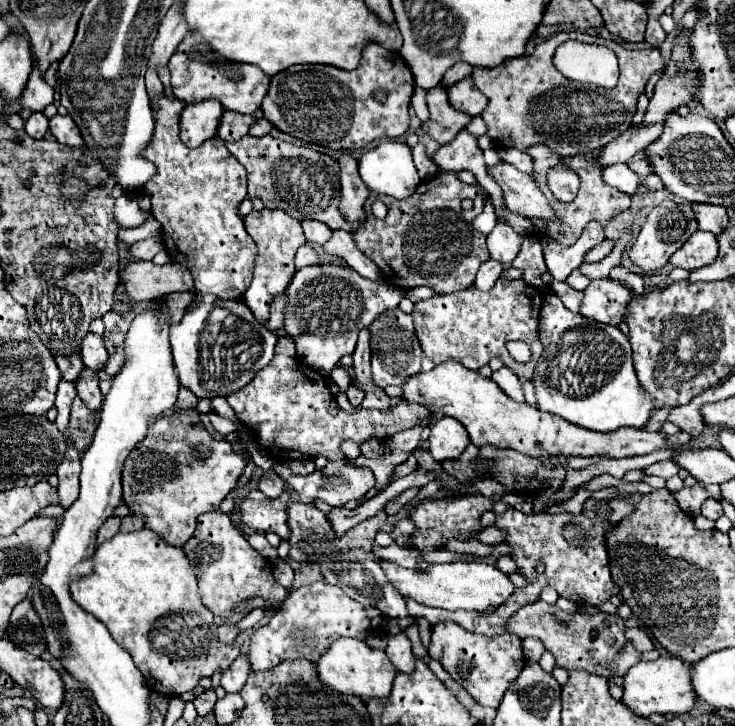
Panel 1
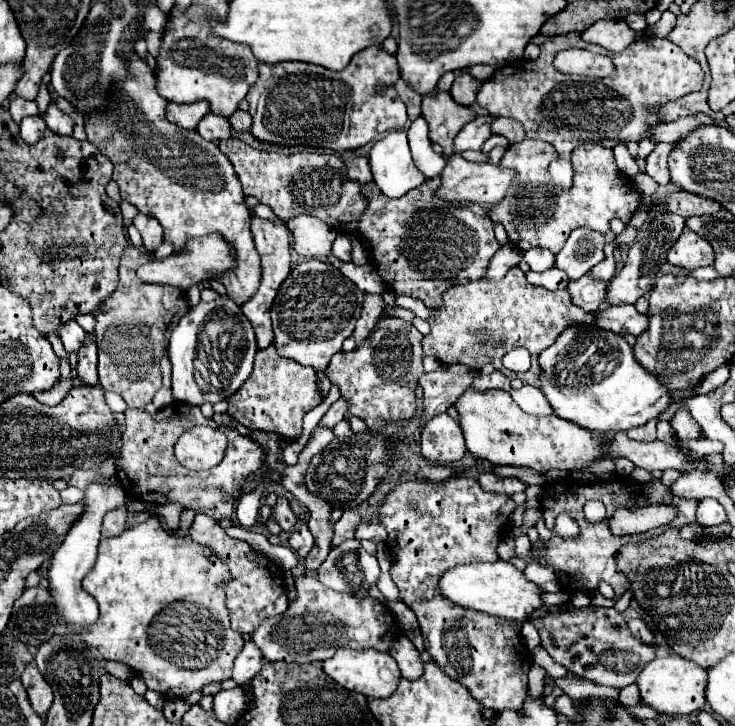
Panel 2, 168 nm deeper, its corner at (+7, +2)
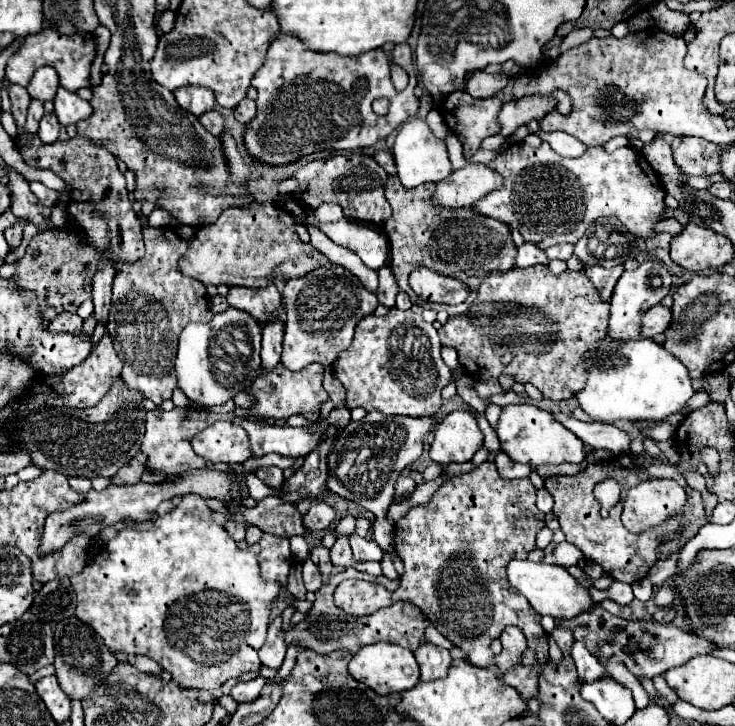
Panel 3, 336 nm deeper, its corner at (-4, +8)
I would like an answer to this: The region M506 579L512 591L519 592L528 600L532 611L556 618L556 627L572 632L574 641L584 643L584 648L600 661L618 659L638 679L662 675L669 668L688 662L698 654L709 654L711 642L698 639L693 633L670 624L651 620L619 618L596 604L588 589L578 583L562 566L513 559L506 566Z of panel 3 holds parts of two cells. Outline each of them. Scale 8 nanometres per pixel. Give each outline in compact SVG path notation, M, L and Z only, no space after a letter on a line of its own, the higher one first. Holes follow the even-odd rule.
M513 559L508 561L505 575L508 587L523 595L524 599L528 600L532 611L537 612L541 617L547 615L552 618L571 619L584 612L584 609L591 609L593 605L596 605L596 602L589 596L588 589L580 585L566 568L556 564Z
M596 604L591 609L584 609L579 615L567 619L556 618L556 627L572 632L574 641L584 643L584 648L600 661L618 659L638 679L662 675L669 668L688 662L698 654L709 654L711 642L698 639L693 633L670 624L659 624L651 620L619 618Z

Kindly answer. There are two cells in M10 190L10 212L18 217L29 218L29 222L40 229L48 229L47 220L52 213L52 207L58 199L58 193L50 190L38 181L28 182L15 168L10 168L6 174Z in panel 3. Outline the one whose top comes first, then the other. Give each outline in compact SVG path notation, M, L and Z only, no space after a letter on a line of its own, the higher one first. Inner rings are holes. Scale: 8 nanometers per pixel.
M10 168L6 174L10 190L10 212L18 217L29 218L29 222L40 229L48 229L47 220L50 218L52 208L42 207L36 201L30 189L30 183L15 168Z
M32 181L30 183L31 192L36 196L36 201L40 203L42 207L52 208L55 206L55 202L58 199L58 193L55 190L50 190L44 184L38 181Z

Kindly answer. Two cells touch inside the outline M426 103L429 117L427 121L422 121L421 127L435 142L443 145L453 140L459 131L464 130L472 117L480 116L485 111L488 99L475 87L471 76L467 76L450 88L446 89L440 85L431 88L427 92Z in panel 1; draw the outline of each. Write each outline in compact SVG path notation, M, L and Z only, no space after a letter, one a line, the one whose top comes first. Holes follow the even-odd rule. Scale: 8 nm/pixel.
M471 76L463 78L446 89L449 105L453 109L471 117L480 116L485 111L488 99L475 87Z
M443 86L428 90L426 103L429 117L427 121L422 121L421 127L439 145L453 140L459 131L470 124L471 116L449 105L446 88Z

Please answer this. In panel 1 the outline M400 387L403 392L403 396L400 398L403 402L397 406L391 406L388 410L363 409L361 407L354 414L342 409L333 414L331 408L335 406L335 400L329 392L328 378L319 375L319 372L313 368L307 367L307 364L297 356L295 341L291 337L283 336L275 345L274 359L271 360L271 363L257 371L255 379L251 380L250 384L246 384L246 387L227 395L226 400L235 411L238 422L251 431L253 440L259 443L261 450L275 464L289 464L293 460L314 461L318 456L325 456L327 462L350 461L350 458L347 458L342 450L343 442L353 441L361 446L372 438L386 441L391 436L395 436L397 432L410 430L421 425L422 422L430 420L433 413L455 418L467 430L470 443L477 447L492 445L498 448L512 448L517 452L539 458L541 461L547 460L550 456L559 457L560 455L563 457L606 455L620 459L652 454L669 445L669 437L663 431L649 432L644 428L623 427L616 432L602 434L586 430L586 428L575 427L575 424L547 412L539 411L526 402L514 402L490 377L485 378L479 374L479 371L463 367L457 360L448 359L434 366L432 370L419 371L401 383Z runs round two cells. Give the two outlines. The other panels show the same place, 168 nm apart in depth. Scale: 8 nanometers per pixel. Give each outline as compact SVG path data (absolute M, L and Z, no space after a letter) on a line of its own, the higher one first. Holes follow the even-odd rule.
M288 336L278 339L274 349L274 359L271 363L260 371L257 371L254 380L250 384L246 384L240 391L231 392L226 397L227 403L233 408L238 422L242 426L251 431L251 436L261 450L275 462L275 464L288 463L295 460L312 460L318 456L325 456L327 462L350 461L345 456L342 445L343 442L353 441L361 446L367 440L377 438L377 440L386 441L395 436L397 432L410 430L419 426L424 421L431 418L431 414L422 404L414 404L409 402L401 402L397 406L391 406L388 410L361 409L354 414L339 409L335 414L331 412L331 408L335 406L335 400L331 396L328 388L328 378L319 375L319 372L313 368L307 367L296 352L295 341Z
M448 359L432 370L419 371L400 384L401 400L422 404L430 414L443 414L455 418L467 430L470 443L475 446L492 445L498 448L512 448L517 452L545 461L550 456L592 457L606 455L611 458L627 458L652 454L669 445L669 437L663 431L649 432L644 428L619 428L616 432L602 434L586 428L575 427L557 416L539 411L526 402L511 400L491 380Z

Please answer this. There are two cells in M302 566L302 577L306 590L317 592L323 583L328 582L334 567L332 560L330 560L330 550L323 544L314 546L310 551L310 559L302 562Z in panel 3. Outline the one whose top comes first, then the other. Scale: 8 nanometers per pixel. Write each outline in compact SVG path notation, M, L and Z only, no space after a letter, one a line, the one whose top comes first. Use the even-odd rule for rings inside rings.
M323 544L314 546L310 551L310 560L313 560L313 563L319 566L321 575L324 577L323 583L327 583L332 573L332 568L334 567L332 560L330 560L330 550Z
M307 559L305 562L302 562L302 571L303 571L303 582L306 590L309 592L317 592L319 587L323 585L323 579L319 566L313 563L313 560Z

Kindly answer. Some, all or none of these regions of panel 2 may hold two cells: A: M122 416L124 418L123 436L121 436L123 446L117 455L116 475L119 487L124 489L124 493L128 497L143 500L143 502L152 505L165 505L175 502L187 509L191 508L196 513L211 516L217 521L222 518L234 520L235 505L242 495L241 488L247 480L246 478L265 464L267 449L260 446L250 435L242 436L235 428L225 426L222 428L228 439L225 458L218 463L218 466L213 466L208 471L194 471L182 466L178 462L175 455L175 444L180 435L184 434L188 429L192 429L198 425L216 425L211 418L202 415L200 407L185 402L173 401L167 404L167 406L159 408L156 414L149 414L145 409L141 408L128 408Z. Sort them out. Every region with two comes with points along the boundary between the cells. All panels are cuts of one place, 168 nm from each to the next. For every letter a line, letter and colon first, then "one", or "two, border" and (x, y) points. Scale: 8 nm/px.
A: one

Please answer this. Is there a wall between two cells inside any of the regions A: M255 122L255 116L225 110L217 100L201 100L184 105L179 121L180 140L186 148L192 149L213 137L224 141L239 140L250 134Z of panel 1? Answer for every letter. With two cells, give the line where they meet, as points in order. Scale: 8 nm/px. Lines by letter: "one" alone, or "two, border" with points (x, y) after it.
A: two, border (226, 110), (220, 117), (216, 136)

